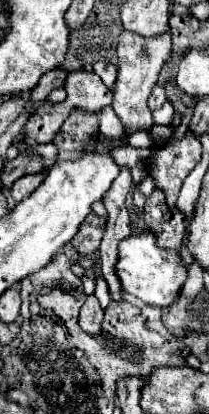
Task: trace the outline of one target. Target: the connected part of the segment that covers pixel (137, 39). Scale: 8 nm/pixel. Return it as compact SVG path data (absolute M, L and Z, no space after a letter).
M124 30L118 36L118 80L114 84L114 112L118 114L118 118L124 124L126 134L144 130L150 132L150 128L154 126L152 120L152 110L148 108L148 96L158 80L160 68L162 64L168 60L172 50L172 40L170 40L170 32L160 34L160 36L140 36L134 32Z

